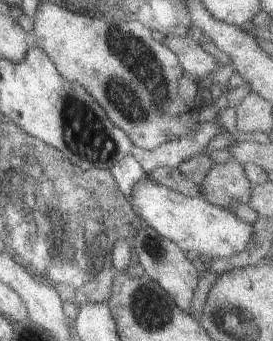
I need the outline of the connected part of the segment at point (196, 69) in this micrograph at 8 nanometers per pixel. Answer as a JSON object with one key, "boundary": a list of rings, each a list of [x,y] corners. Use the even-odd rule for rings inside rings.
{"boundary":[[[167,36],[161,44],[165,44],[179,58],[179,66],[183,68],[183,72],[187,72],[195,80],[207,78],[219,66],[217,60],[205,50],[201,50],[201,46],[191,38]]]}

